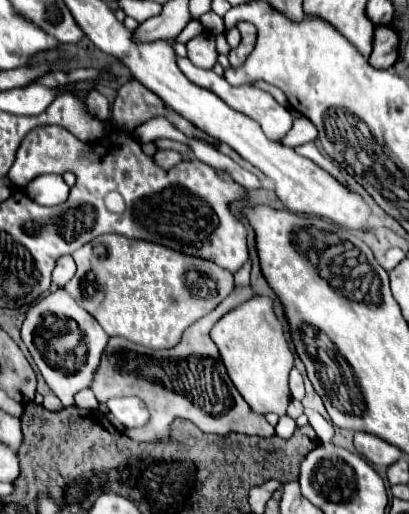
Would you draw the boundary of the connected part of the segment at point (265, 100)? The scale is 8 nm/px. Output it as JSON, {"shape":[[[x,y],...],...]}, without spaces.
{"shape":[[[177,57],[177,65],[181,67],[181,71],[185,73],[185,77],[187,77],[189,81],[193,81],[195,85],[199,85],[199,87],[203,87],[203,89],[213,91],[213,93],[215,93],[217,97],[221,97],[233,111],[239,111],[239,113],[251,117],[253,121],[257,121],[257,123],[261,125],[263,133],[265,133],[271,141],[281,141],[281,139],[287,135],[287,131],[293,127],[293,115],[289,113],[289,109],[283,107],[283,105],[279,105],[269,93],[265,93],[265,91],[261,91],[261,89],[257,89],[257,87],[245,87],[245,85],[233,87],[233,85],[229,85],[221,75],[217,75],[215,71],[195,67],[187,57],[185,57],[185,59],[183,59],[183,57]]]}

